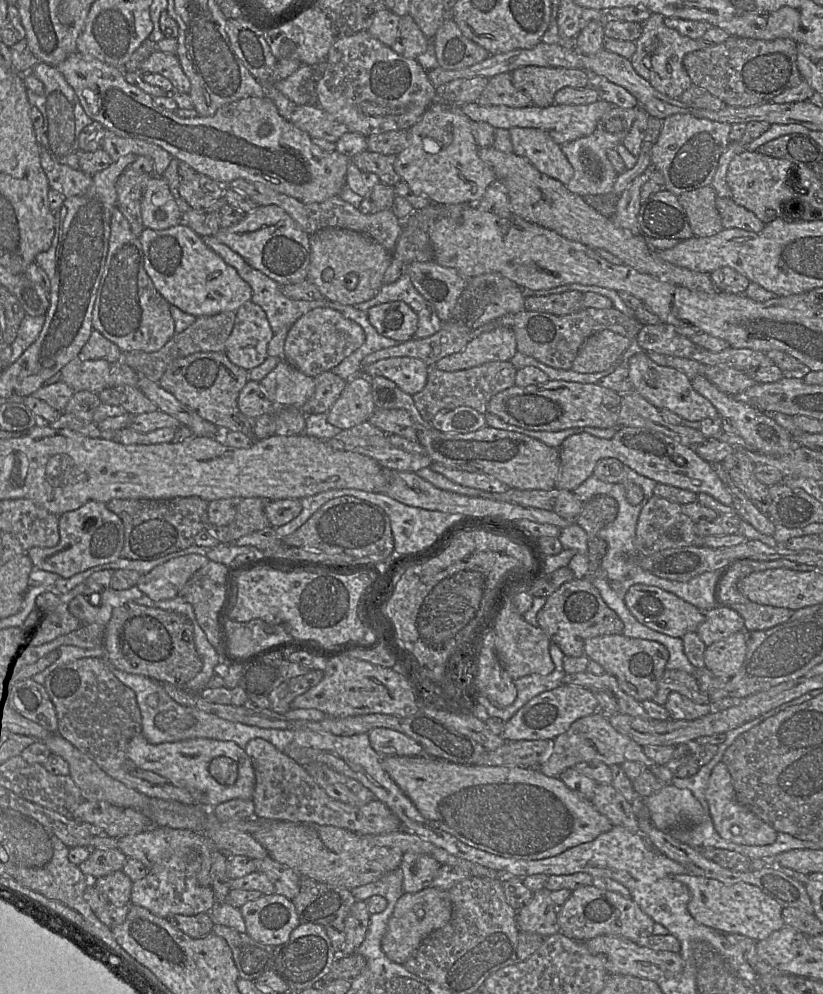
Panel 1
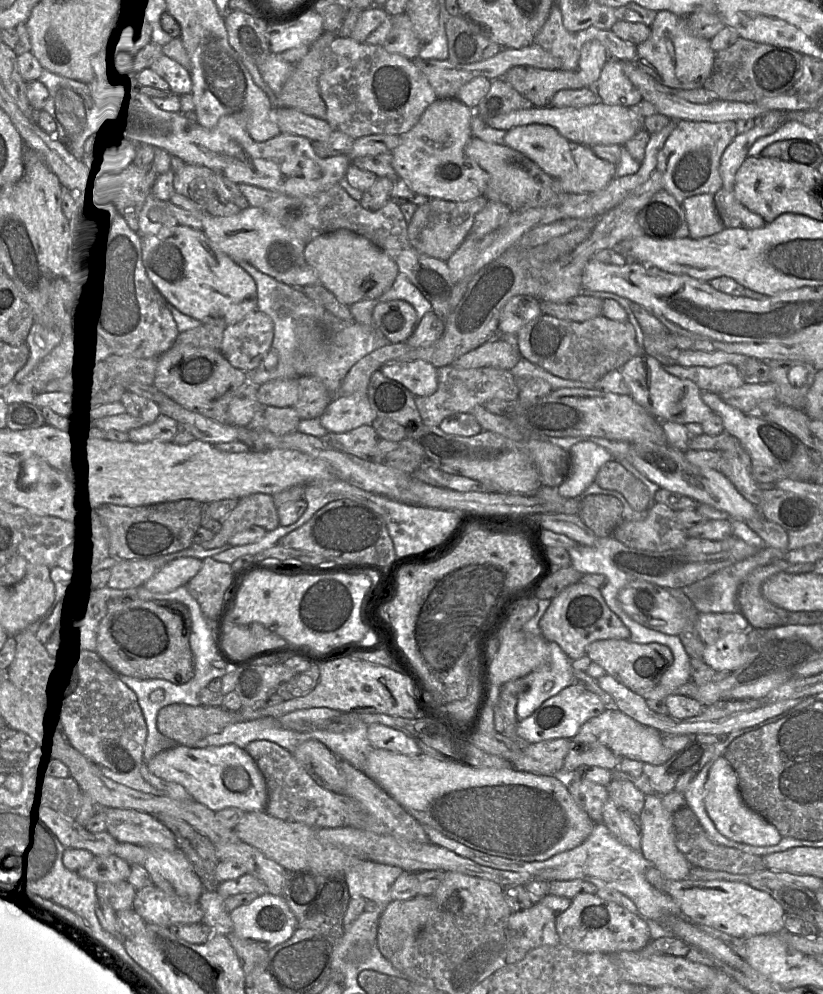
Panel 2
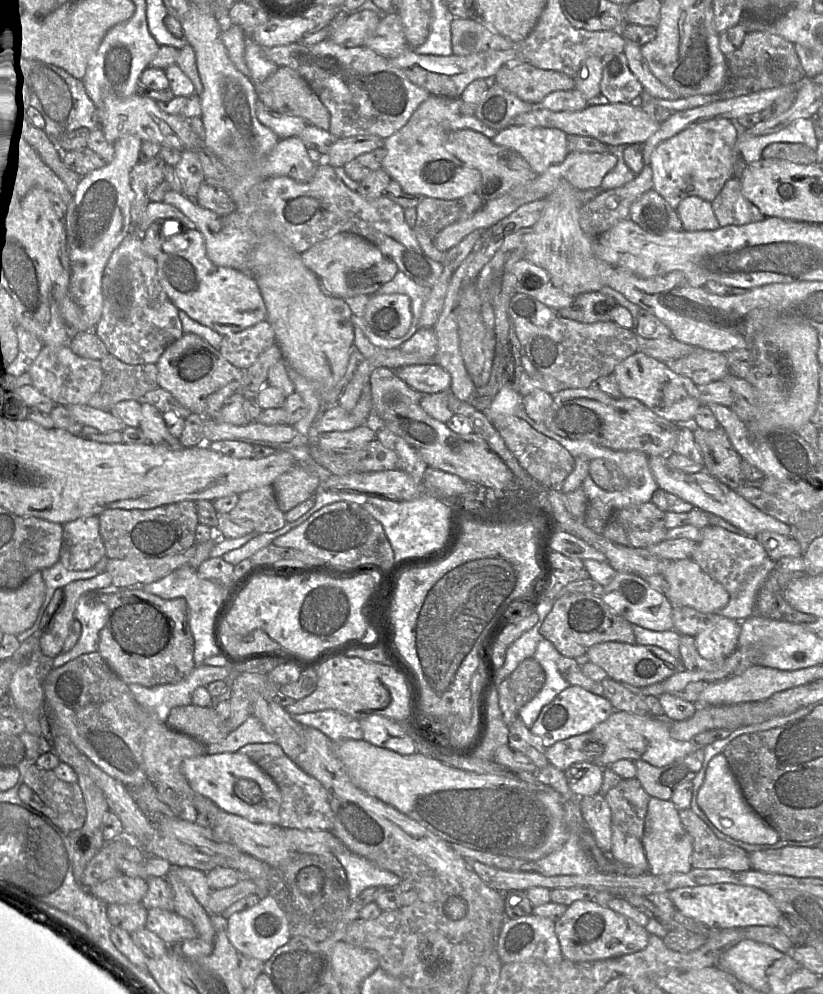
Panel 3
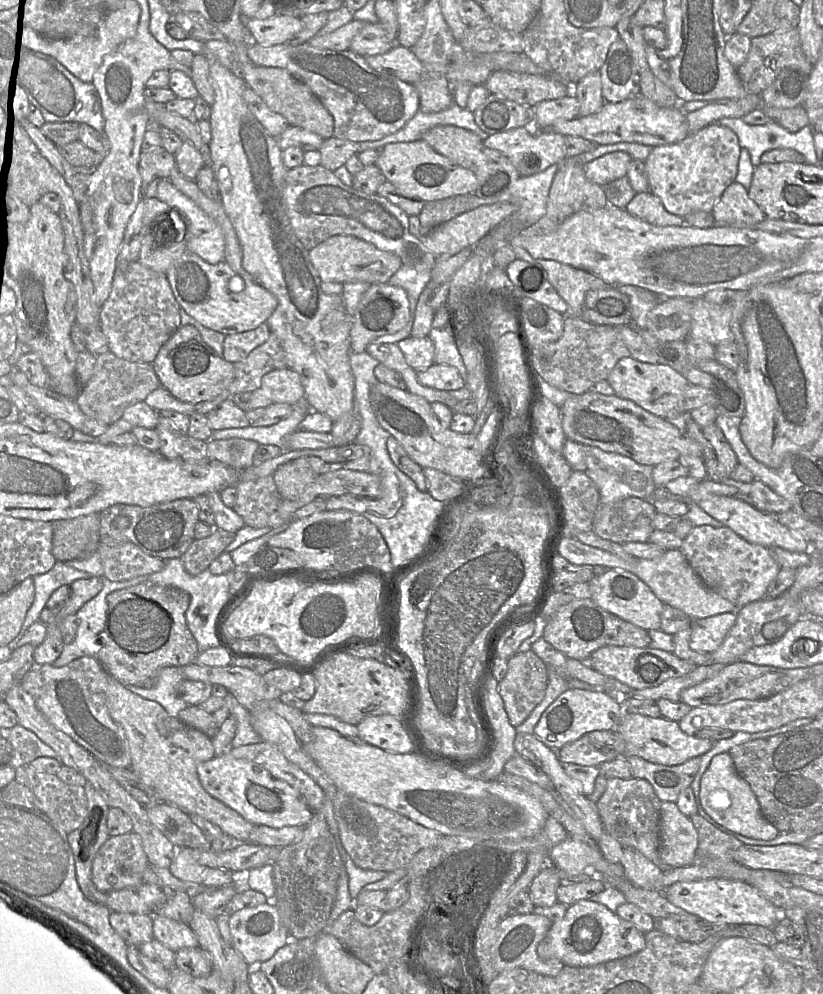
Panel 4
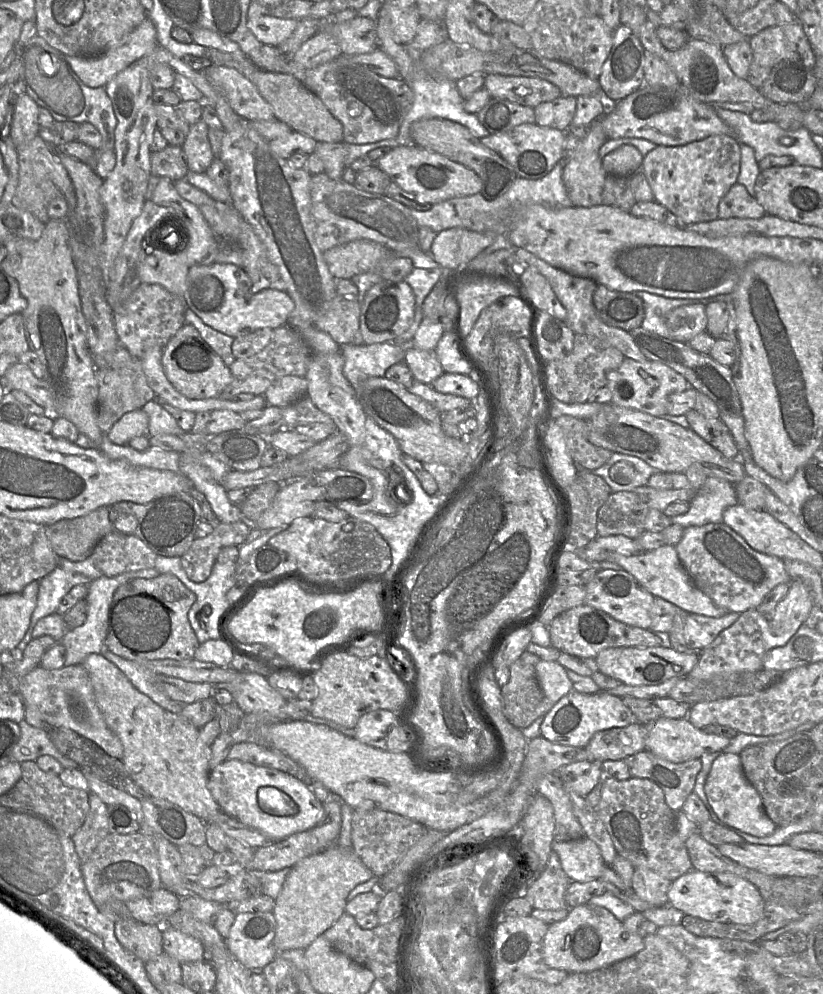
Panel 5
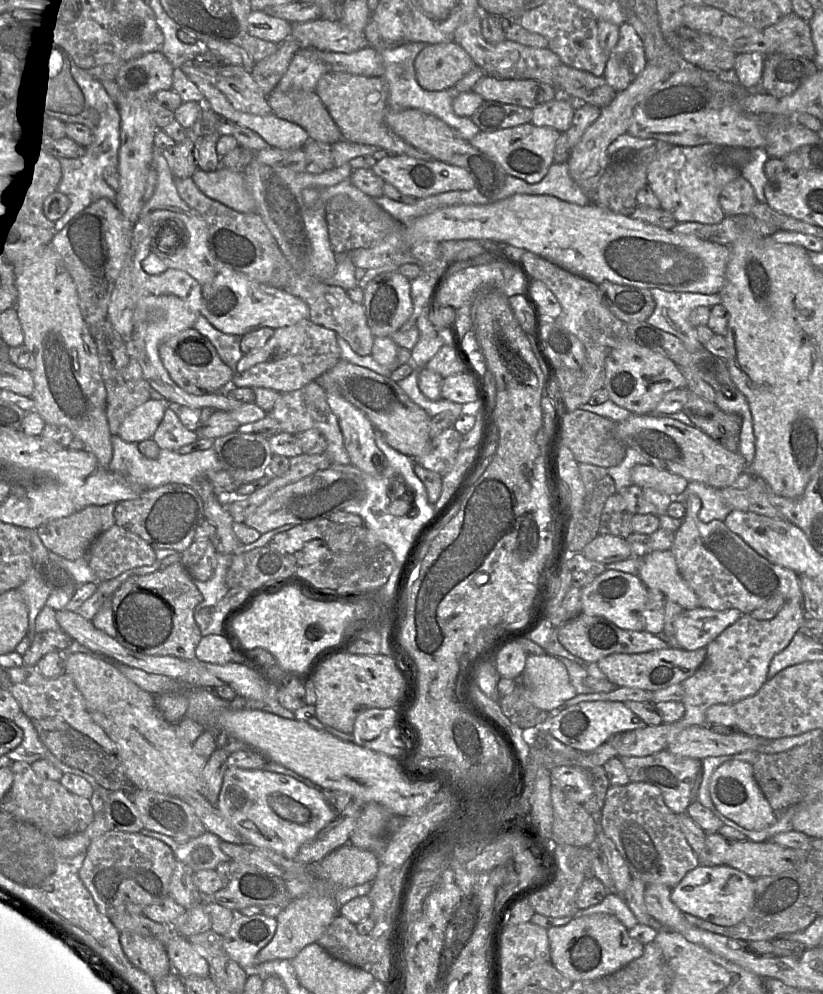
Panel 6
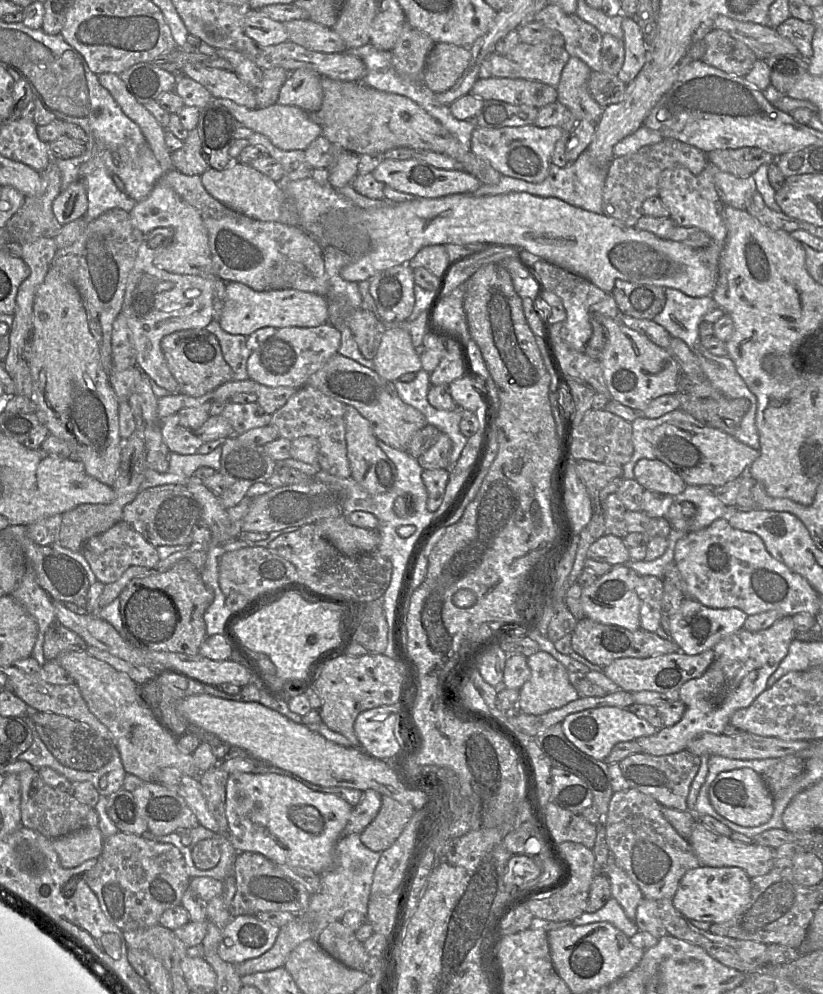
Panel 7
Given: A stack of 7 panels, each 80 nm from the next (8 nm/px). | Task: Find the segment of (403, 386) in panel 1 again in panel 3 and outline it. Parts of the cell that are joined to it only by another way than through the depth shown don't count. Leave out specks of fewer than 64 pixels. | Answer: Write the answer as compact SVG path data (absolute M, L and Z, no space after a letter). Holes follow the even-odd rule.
M435 362L403 366L395 372L409 387L422 394L448 391L451 387L451 375Z

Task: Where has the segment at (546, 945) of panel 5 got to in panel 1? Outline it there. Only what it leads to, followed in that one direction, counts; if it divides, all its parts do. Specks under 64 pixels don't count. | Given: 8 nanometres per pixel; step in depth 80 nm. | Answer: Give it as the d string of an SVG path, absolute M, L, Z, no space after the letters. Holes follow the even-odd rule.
M583 886L573 890L563 907L557 909L557 923L559 933L569 939L584 942L601 935L618 936L636 943L642 937L653 933L655 922L645 914L630 898L616 892L601 890L595 886Z

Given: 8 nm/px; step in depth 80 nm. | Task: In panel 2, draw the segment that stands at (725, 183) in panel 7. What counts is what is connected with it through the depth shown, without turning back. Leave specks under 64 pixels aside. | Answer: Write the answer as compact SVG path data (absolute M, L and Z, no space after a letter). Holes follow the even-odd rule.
M720 188L713 196L714 206L725 228L755 229L766 223L760 215L743 206L732 190Z

